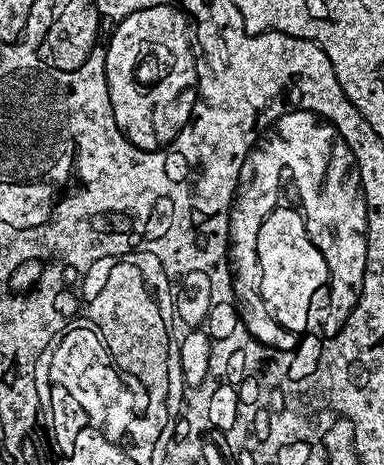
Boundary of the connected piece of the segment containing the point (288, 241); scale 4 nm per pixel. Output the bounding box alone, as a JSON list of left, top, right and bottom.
[257,204,329,330]

